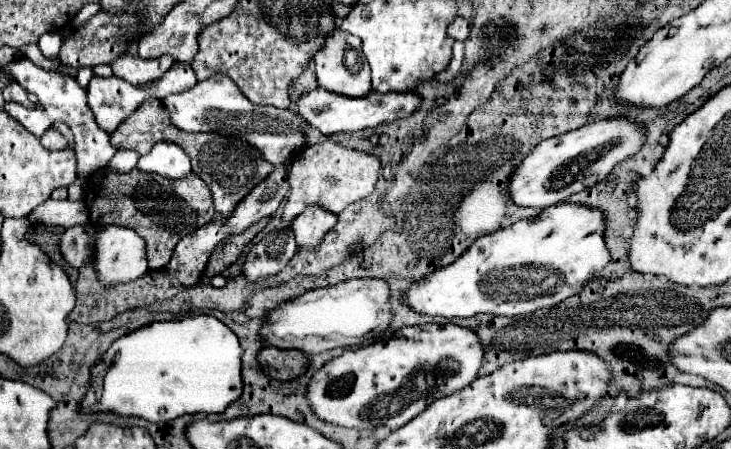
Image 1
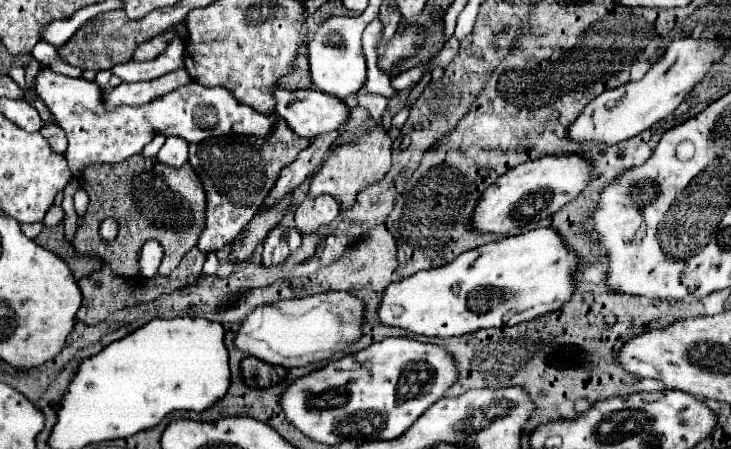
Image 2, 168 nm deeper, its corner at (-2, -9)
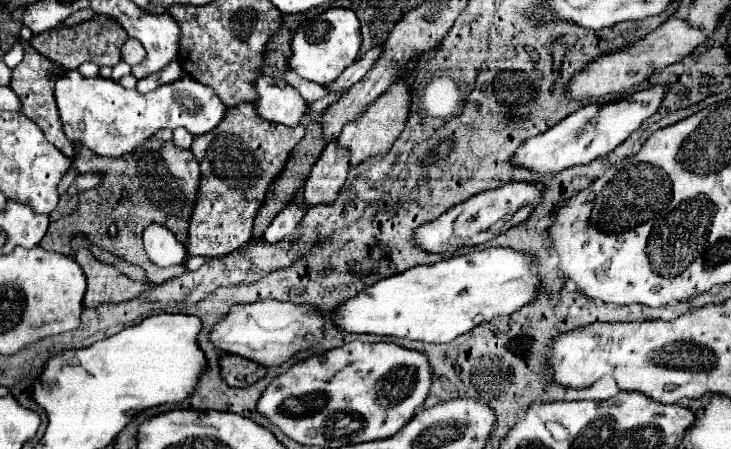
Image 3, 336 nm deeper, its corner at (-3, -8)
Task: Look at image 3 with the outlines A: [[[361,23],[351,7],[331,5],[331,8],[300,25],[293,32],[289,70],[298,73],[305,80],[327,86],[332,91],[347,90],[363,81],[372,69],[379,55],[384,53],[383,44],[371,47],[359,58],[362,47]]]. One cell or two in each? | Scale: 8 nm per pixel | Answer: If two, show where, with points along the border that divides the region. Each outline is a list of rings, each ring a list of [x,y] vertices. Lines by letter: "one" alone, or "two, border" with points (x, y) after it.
A: two, border (358, 57), (337, 79), (327, 86)

